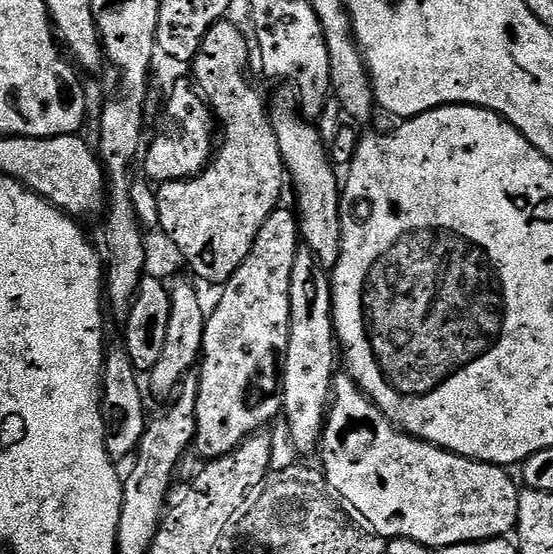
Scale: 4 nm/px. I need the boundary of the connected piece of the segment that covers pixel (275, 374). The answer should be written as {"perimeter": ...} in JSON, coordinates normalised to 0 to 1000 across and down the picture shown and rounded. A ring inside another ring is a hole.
{"perimeter":[[[499,374],[479,406],[472,406],[450,464],[436,471],[418,505],[401,513],[396,549],[380,556],[373,570],[365,639],[356,657],[360,700],[349,810],[374,832],[423,814],[454,785],[474,780],[508,742],[508,650],[523,623],[523,500],[544,444],[539,397],[515,374]]]}

